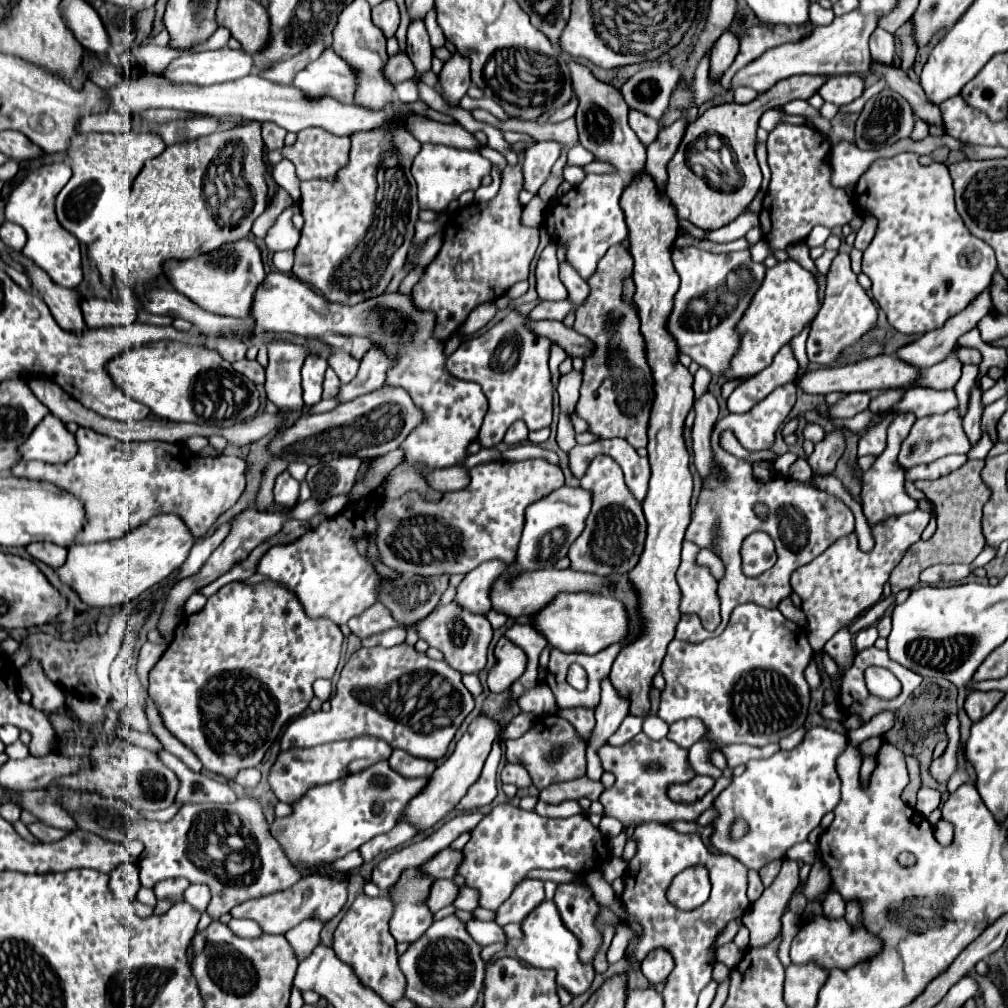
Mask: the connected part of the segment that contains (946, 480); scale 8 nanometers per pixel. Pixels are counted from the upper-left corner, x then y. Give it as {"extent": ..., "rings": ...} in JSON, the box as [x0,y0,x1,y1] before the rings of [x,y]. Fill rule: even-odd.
{"extent":[890,459,990,599],"rings":[[[984,459],[980,461],[966,461],[960,469],[952,471],[952,475],[944,475],[936,481],[916,481],[914,485],[924,493],[928,501],[936,507],[938,529],[928,541],[918,541],[908,547],[904,559],[894,567],[890,575],[892,585],[892,599],[902,589],[914,589],[918,585],[920,573],[936,563],[972,563],[984,549],[984,535],[980,527],[982,507],[990,497],[990,489],[982,483],[980,471],[984,467]]]}

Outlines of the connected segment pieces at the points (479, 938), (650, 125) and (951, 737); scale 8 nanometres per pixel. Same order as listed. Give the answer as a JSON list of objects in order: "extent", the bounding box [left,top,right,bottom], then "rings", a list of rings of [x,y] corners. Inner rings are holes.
[{"extent":[466,919,508,947],"rings":[[[470,919],[466,923],[466,931],[472,935],[472,939],[476,939],[476,943],[480,943],[482,947],[492,945],[492,943],[508,943],[508,937],[504,933],[502,927],[498,927],[494,921],[478,921],[478,919]]]},{"extent":[628,109,660,145],"rings":[[[630,109],[628,119],[630,119],[630,127],[634,129],[634,133],[638,135],[638,139],[640,139],[644,145],[650,145],[650,143],[656,139],[656,135],[658,135],[658,131],[660,131],[656,119],[652,119],[652,117],[644,115],[642,111],[636,111],[636,109]]]},{"extent":[930,715,960,783],"rings":[[[952,715],[952,717],[948,719],[946,733],[948,733],[948,747],[946,747],[946,751],[944,751],[938,759],[932,759],[932,763],[930,763],[930,775],[932,775],[938,783],[948,783],[950,777],[958,771],[956,753],[958,753],[960,733],[958,733],[958,717],[956,717],[956,715]]]}]

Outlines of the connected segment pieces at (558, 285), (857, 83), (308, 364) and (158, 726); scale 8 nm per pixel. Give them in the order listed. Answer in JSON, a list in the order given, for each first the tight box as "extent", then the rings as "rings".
[{"extent":[536,243,566,301],"rings":[[[548,243],[546,249],[540,253],[536,265],[536,291],[542,301],[560,301],[566,299],[566,287],[558,277],[558,259],[556,259],[556,245]]]},{"extent":[818,75,864,105],"rings":[[[836,75],[828,77],[826,83],[820,87],[818,95],[824,101],[836,103],[836,105],[846,105],[860,97],[864,91],[864,81],[858,75]]]},{"extent":[302,355,328,405],"rings":[[[308,355],[302,367],[302,389],[304,389],[304,403],[316,405],[322,399],[322,381],[328,363],[320,355]]]},{"extent":[146,701,202,771],"rings":[[[148,701],[146,715],[148,715],[150,723],[152,723],[152,731],[154,731],[154,735],[162,741],[162,745],[166,747],[166,751],[170,751],[170,753],[176,755],[180,761],[184,761],[192,771],[200,771],[200,769],[202,769],[200,759],[196,759],[196,755],[194,755],[184,743],[180,743],[168,729],[164,729],[164,725],[162,725],[162,721],[160,721],[160,715],[158,715],[156,707],[152,705],[152,701]]]}]

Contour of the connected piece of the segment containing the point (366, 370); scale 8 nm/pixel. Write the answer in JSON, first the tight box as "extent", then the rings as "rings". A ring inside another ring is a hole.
{"extent":[338,347,392,403],"rings":[[[372,347],[364,359],[360,361],[360,371],[356,375],[354,381],[350,381],[348,385],[342,385],[340,393],[338,393],[338,399],[340,403],[346,403],[346,401],[352,401],[354,397],[358,395],[364,395],[364,393],[370,393],[370,391],[376,391],[384,385],[384,379],[386,379],[386,369],[392,365],[392,359],[386,357],[386,353],[378,347]]]}

